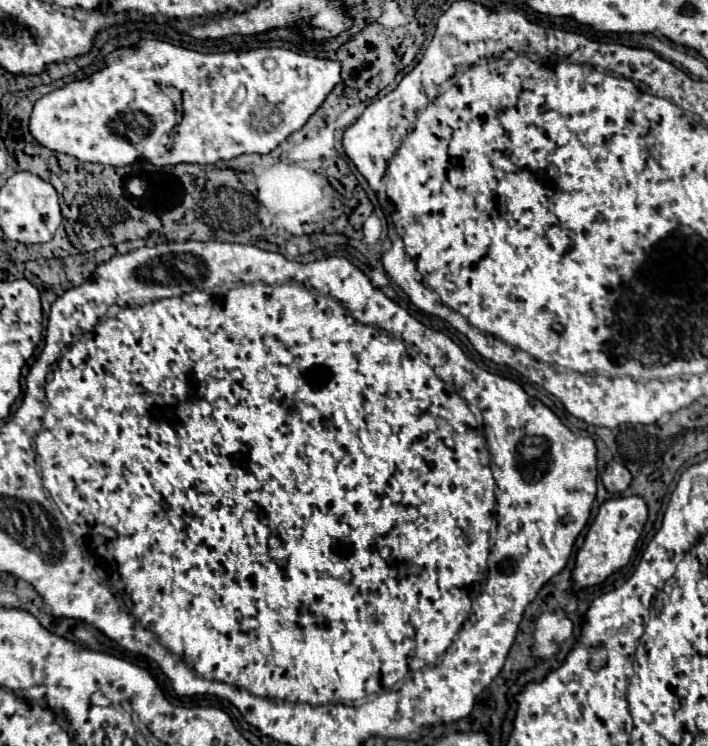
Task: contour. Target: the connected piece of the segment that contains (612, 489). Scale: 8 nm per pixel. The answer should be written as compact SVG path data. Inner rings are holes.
M609 463L601 475L603 485L609 493L621 493L629 487L631 483L631 473L621 465L621 463Z

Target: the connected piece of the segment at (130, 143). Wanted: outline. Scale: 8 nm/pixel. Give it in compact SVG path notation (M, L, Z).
M139 39L133 47L121 47L111 51L105 57L105 67L99 69L97 73L83 77L83 79L75 79L59 89L53 89L51 93L43 95L31 113L31 135L35 137L37 143L53 149L53 151L61 151L67 155L77 157L79 161L91 161L91 163L101 163L101 165L131 165L139 159L145 159L153 165L179 165L179 163L197 163L197 165L209 165L215 163L219 159L233 159L237 155L243 153L271 153L281 141L285 141L293 131L299 131L307 119L321 107L321 103L325 101L325 97L333 91L333 87L341 83L341 61L333 61L333 59L319 59L319 57L309 57L309 55L299 55L295 51L289 49L249 49L249 51L239 51L233 53L229 51L227 55L221 53L199 53L199 51L191 51L185 47L175 47L171 43L165 41L157 41L157 39Z

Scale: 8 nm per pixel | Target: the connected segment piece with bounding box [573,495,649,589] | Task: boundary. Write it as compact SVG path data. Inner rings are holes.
M639 495L607 499L599 507L599 513L585 537L585 543L577 553L575 571L573 571L573 581L575 581L577 589L603 583L611 573L615 573L617 569L621 569L629 563L629 559L637 547L637 541L641 537L647 515L649 515L647 503Z

